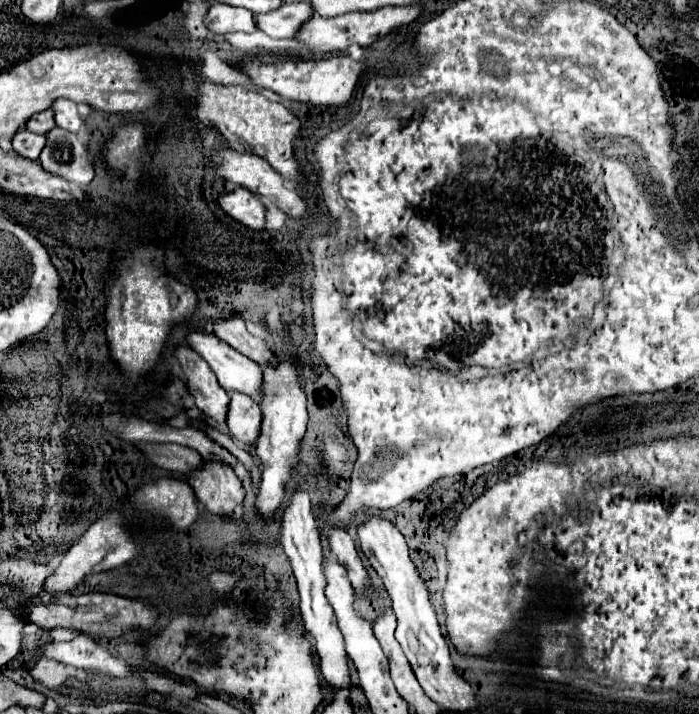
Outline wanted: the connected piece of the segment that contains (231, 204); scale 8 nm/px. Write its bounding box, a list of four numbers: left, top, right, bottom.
[219,189,267,231]

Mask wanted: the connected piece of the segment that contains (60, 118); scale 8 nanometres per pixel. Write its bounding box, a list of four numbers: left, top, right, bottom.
[51,99,81,133]

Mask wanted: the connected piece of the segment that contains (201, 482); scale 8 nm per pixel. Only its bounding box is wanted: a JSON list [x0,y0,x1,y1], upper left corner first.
[189,461,245,517]

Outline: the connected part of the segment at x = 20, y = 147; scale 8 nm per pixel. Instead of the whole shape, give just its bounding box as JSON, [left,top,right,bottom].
[13,129,45,161]

